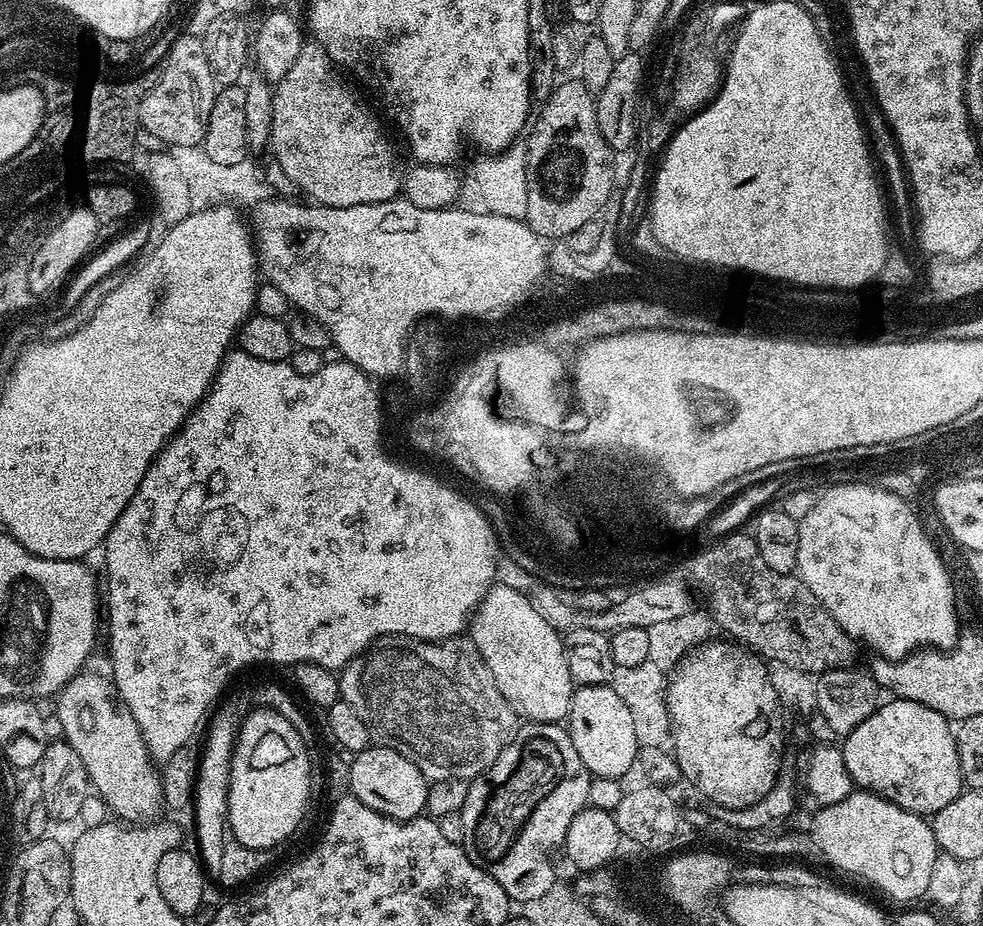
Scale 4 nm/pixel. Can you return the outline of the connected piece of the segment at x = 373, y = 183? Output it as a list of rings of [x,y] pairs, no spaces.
[[[304,42],[300,45],[298,58],[294,58],[294,66],[286,70],[286,78],[275,81],[276,93],[272,96],[272,152],[275,163],[282,166],[286,178],[294,182],[301,193],[305,192],[309,201],[325,204],[331,208],[345,208],[346,206],[362,206],[363,204],[377,204],[387,200],[397,199],[402,192],[402,169],[396,165],[396,152],[392,149],[392,144],[388,141],[388,136],[384,133],[382,125],[376,121],[376,116],[348,89],[349,81],[338,71],[332,59],[326,54],[326,50],[315,42]]]

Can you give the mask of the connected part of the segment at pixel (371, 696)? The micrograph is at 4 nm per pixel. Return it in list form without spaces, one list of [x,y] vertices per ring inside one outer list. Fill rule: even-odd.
[[[464,634],[451,636],[448,640],[419,640],[409,636],[382,636],[378,640],[373,640],[364,651],[358,653],[342,669],[339,677],[340,699],[350,702],[350,706],[354,706],[354,710],[358,710],[358,715],[362,717],[362,722],[366,722],[373,741],[379,747],[393,748],[398,754],[410,758],[410,762],[414,762],[414,766],[418,766],[418,770],[422,770],[422,774],[428,777],[429,781],[442,778],[462,778],[470,782],[476,776],[483,776],[489,766],[498,758],[498,754],[502,754],[502,750],[512,741],[512,736],[518,727],[516,711],[510,706],[510,702],[506,702],[506,698],[502,698],[502,690],[498,690],[498,682],[494,682],[494,674],[490,674],[490,666],[486,666],[482,654],[478,654],[478,646],[474,646],[472,639]]]

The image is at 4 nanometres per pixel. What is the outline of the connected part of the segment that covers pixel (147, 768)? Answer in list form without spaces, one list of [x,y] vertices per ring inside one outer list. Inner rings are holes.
[[[91,670],[79,672],[56,693],[54,703],[63,739],[78,750],[95,795],[97,792],[121,821],[136,826],[155,821],[164,803],[160,772],[148,753],[138,722],[134,722],[134,714],[122,702],[111,679]]]

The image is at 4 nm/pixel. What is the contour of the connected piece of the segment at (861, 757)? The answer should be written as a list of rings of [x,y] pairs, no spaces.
[[[889,699],[881,703],[866,718],[866,722],[854,726],[848,735],[843,737],[842,747],[846,758],[846,770],[850,770],[850,778],[857,789],[875,792],[876,795],[892,800],[907,812],[931,818],[942,806],[950,806],[954,798],[965,791],[962,770],[958,766],[958,750],[956,734],[948,717],[938,714],[938,710],[930,710],[930,706],[922,706],[909,700]]]

